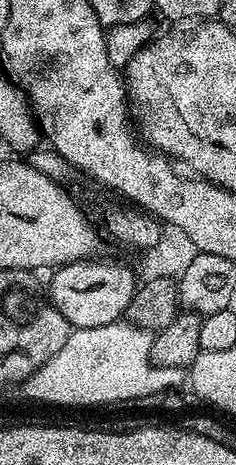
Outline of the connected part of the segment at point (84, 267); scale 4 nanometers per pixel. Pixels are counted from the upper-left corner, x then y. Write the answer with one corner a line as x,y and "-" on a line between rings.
75,260
72,264
61,264
59,268
51,273
52,281
46,284
46,296
51,304
56,307
71,324
73,329
93,328
94,326
106,326
115,324
127,313
132,295
136,293
138,279
124,264
111,264
108,260

